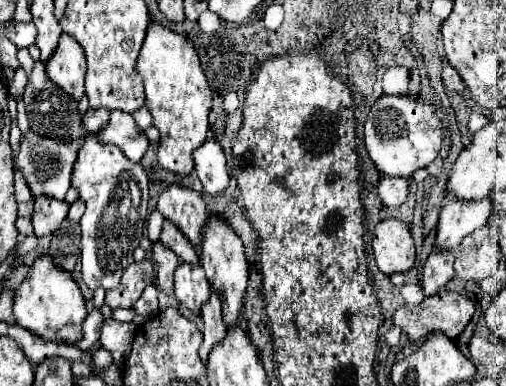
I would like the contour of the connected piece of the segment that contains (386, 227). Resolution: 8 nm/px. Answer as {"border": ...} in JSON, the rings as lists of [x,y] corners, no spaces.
{"border":[[[395,218],[381,220],[373,230],[373,254],[383,274],[407,272],[415,264],[415,242],[409,226]]]}

